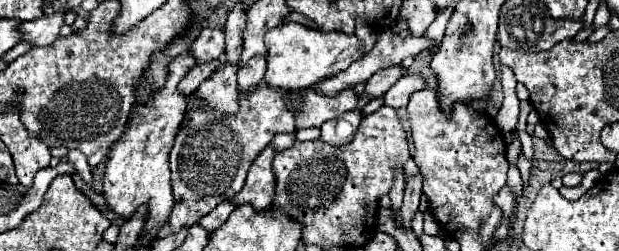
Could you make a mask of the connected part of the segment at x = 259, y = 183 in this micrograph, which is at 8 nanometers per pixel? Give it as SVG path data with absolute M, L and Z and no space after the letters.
M265 147L257 155L257 159L253 161L253 165L247 173L247 181L245 181L241 193L237 193L235 197L229 199L233 205L239 207L243 203L249 203L257 211L271 205L273 189L275 189L275 177L273 177L273 171L271 171L273 155L275 155L275 151L271 147Z

